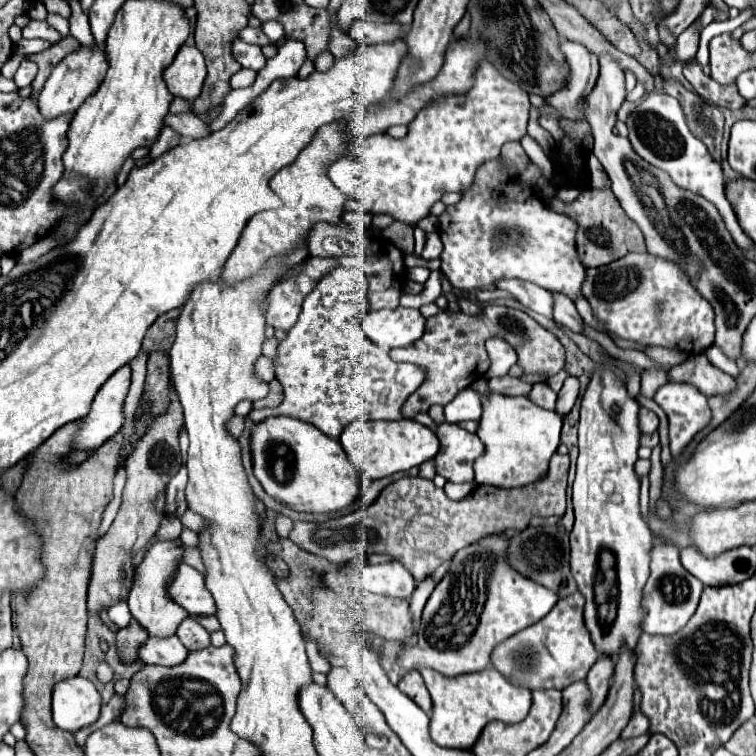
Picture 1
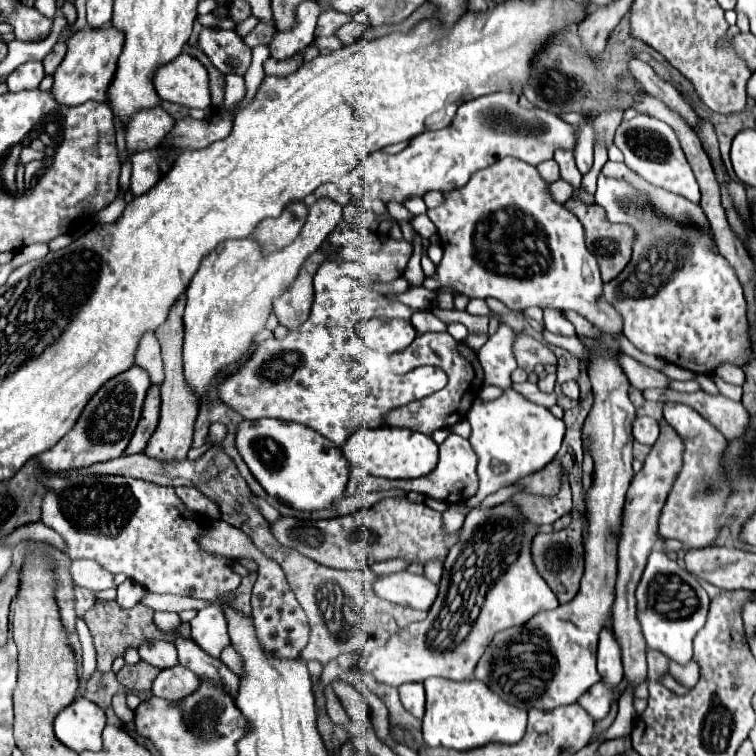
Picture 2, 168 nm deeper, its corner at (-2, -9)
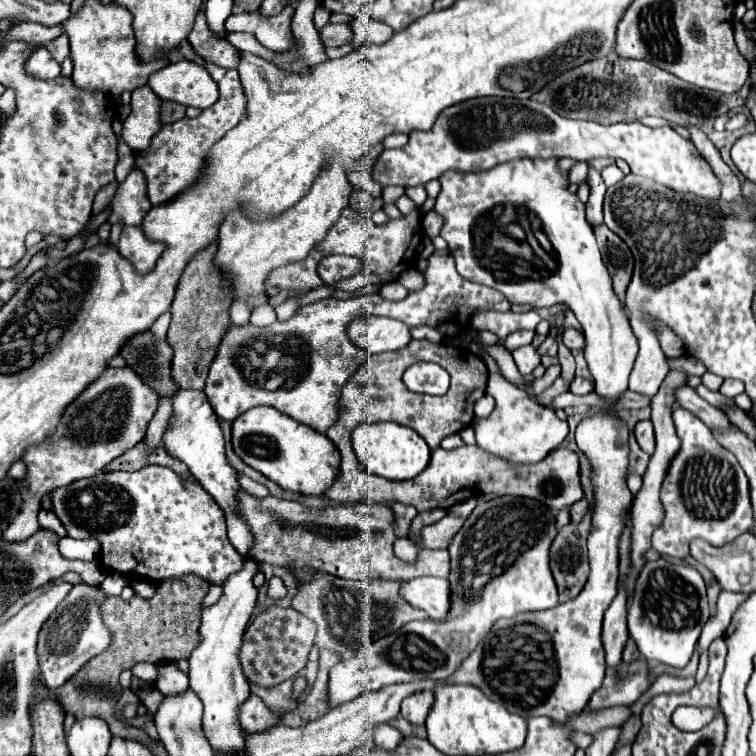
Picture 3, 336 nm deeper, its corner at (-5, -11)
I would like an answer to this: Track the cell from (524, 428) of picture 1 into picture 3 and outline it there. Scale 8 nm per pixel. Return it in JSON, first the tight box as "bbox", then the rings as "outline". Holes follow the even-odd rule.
{"bbox":[472,374,568,464],"outline":[[[490,374],[486,392],[494,396],[496,408],[488,418],[476,418],[472,428],[476,432],[476,446],[488,454],[500,456],[514,464],[534,464],[544,460],[568,436],[568,422],[560,420],[552,408],[532,400],[524,390],[512,386],[500,374]]]}

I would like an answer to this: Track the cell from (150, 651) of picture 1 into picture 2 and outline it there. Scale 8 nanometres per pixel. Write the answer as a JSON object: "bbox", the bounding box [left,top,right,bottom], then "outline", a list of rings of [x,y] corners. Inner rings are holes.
{"bbox":[153,666,199,702],"outline":[[[175,666],[175,670],[163,670],[153,682],[153,696],[163,698],[167,702],[179,702],[193,694],[199,688],[199,678],[191,672],[185,670],[185,666]]]}

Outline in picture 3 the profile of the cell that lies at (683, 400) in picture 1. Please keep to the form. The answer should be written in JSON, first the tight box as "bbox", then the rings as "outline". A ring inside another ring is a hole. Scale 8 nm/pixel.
{"bbox":[652,408,754,558],"outline":[[[684,408],[672,412],[682,448],[670,464],[662,486],[662,504],[666,518],[652,536],[652,548],[660,554],[686,558],[692,540],[702,538],[712,546],[724,546],[752,528],[754,512],[750,504],[748,478],[736,456],[722,448],[710,428]]]}

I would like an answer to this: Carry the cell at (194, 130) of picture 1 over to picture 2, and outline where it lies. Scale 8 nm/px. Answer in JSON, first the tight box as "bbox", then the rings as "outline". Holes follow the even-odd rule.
{"bbox":[127,108,173,152],"outline":[[[145,108],[137,110],[127,122],[127,150],[143,152],[159,146],[161,138],[173,128],[173,118],[161,108]]]}

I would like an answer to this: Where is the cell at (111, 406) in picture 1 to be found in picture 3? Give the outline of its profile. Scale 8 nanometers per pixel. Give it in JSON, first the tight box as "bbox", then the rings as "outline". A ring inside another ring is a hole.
{"bbox":[2,368,156,542],"outline":[[[108,368],[98,380],[94,380],[64,412],[62,422],[54,436],[44,444],[28,448],[22,460],[28,466],[28,478],[18,480],[20,494],[24,498],[20,514],[4,530],[2,540],[24,542],[40,530],[36,520],[40,510],[40,500],[54,488],[72,484],[74,480],[94,476],[102,472],[114,458],[122,456],[126,450],[134,448],[144,436],[148,422],[156,412],[156,392],[144,384],[132,372],[132,368]]]}

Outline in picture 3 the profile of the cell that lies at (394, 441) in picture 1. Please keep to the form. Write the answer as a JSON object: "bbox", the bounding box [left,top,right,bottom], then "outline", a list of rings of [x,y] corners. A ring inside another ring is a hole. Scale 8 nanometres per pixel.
{"bbox":[352,422,432,480],"outline":[[[394,422],[358,426],[352,434],[352,448],[368,472],[388,480],[410,480],[418,476],[430,464],[432,454],[432,450],[424,442],[424,438],[418,436],[418,432]]]}

